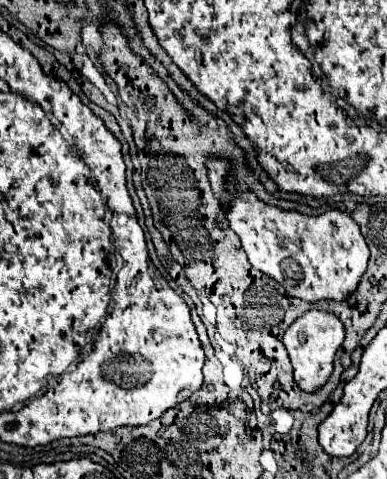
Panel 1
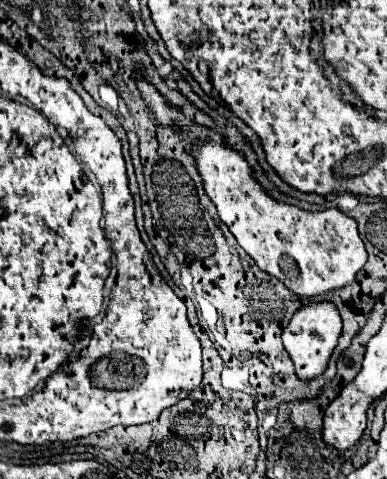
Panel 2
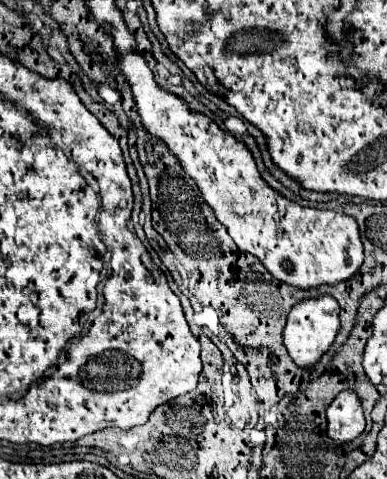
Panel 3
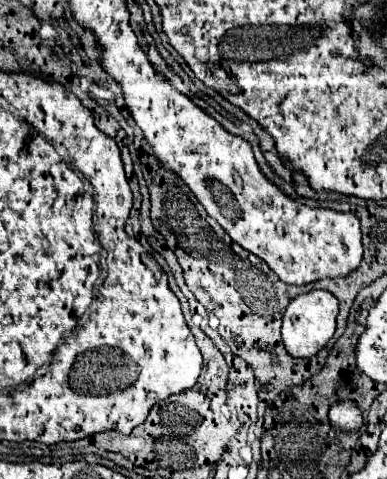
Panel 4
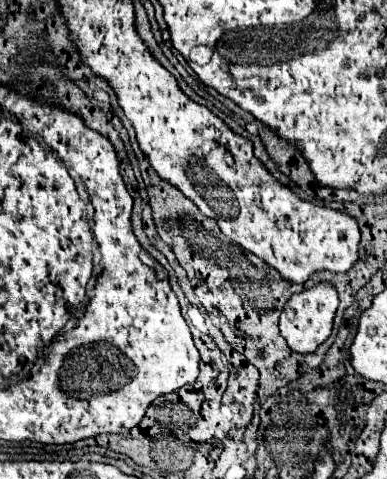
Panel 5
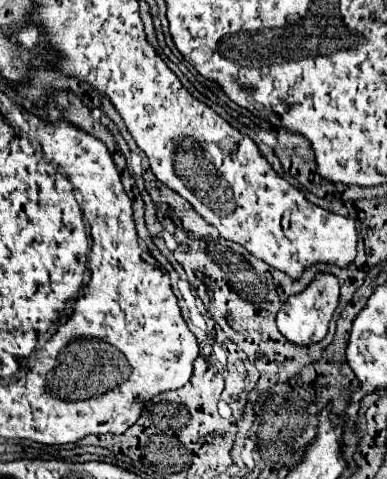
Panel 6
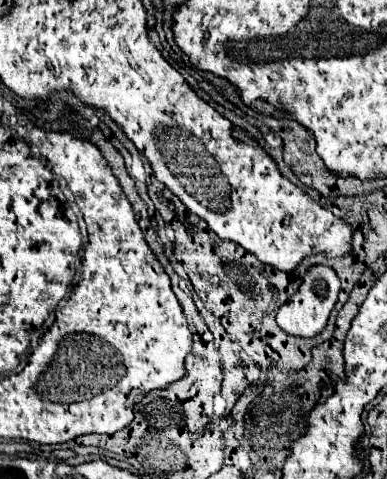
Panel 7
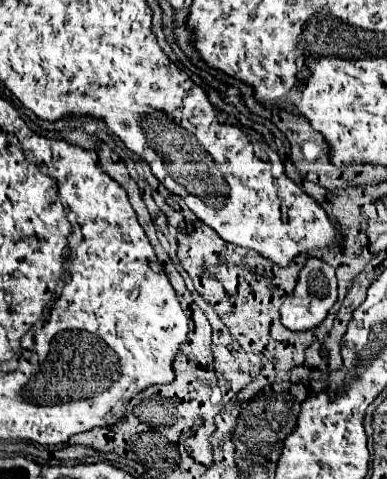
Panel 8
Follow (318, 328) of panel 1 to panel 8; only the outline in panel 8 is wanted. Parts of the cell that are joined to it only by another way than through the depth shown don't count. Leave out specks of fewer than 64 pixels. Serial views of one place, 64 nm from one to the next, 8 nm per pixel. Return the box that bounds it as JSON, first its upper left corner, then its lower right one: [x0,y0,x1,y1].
[280,256,336,330]

